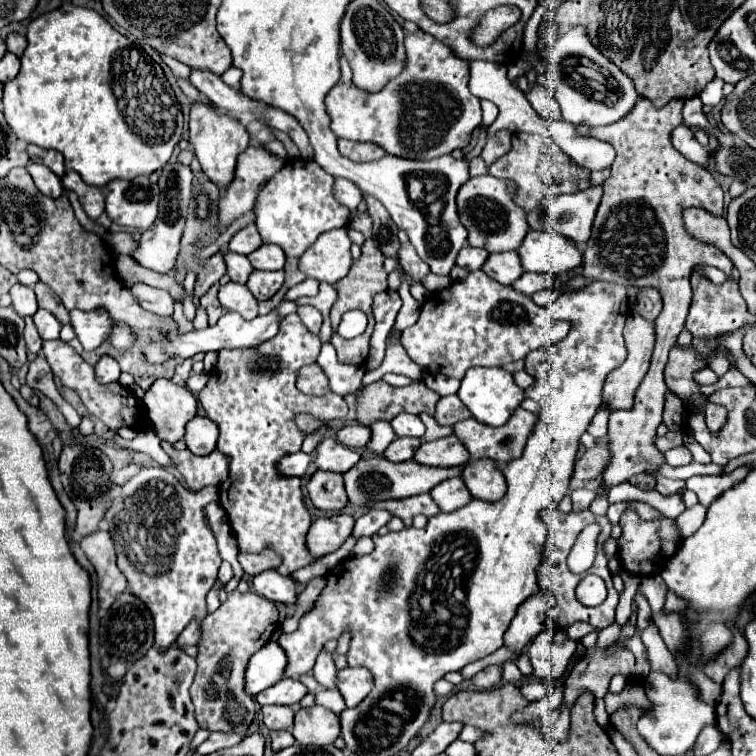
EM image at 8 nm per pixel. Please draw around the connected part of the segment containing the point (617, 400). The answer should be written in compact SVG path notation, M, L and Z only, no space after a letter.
M630 312L626 318L626 326L624 326L624 340L626 340L626 348L628 348L628 358L622 366L618 366L616 370L612 370L608 374L608 378L604 382L604 394L602 394L602 400L608 404L608 408L612 412L632 408L634 392L640 386L640 382L650 366L650 354L652 354L652 346L654 346L654 322L648 322L640 314Z

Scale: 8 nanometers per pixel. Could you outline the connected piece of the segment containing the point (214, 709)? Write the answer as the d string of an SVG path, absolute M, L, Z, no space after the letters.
M234 590L228 600L202 622L202 636L198 642L198 670L190 688L196 706L198 728L210 732L236 732L246 734L256 714L254 698L244 694L244 670L248 658L264 646L272 632L278 628L278 608L274 602L260 598L256 592Z

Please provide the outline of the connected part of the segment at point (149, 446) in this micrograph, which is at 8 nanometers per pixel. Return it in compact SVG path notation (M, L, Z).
M150 430L138 432L138 436L132 442L128 442L128 448L152 456L158 464L172 464L168 454L160 448L160 438L154 432L150 432Z

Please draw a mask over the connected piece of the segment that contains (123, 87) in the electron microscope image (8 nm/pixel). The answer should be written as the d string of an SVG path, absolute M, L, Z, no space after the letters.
M64 2L58 10L46 12L42 16L38 16L36 20L32 20L28 24L28 32L26 32L26 40L28 46L22 54L22 66L20 72L14 80L4 84L4 98L2 98L2 112L6 116L8 126L12 128L12 132L26 144L36 144L40 148L52 148L64 154L64 162L68 170L76 170L84 182L92 184L92 186L106 186L108 182L116 180L116 178L124 178L124 180L132 180L136 176L150 176L152 172L160 170L160 166L164 166L172 152L174 146L180 142L182 138L182 126L184 126L184 118L182 118L182 110L180 104L174 96L174 90L170 86L170 82L166 80L160 64L156 64L140 46L132 44L128 38L124 38L120 32L116 32L106 18L102 18L96 10L90 8L82 8L82 6L74 6L70 2Z

